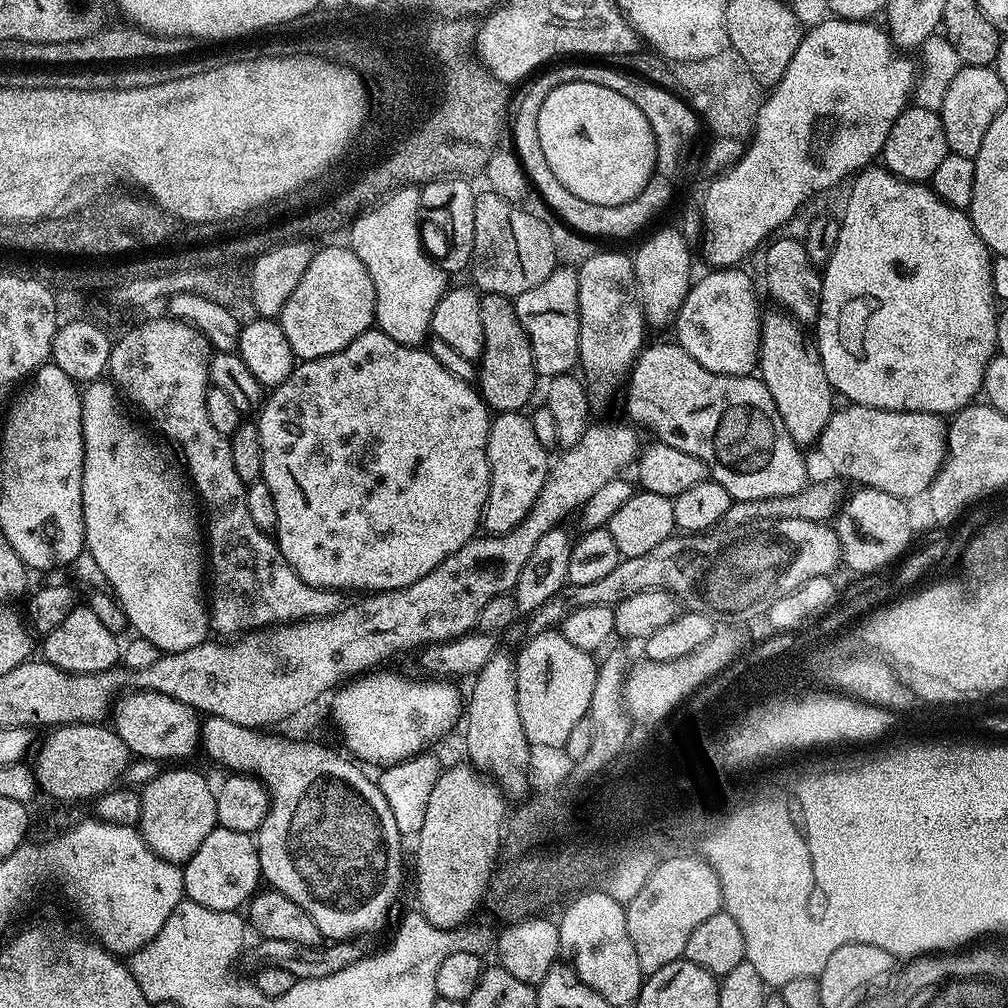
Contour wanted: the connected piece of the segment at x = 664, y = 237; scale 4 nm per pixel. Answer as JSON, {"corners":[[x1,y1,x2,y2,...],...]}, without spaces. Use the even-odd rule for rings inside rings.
{"corners":[[679,227,676,228,664,228,661,232,654,233,637,252,634,252,632,265,636,275,636,292,640,296,640,309,644,312,644,323,651,327,652,324,656,328,664,328,667,324,668,327,675,325,676,315,680,313,680,303,684,301,688,289,694,283,692,252,688,249,690,244,685,233]]}

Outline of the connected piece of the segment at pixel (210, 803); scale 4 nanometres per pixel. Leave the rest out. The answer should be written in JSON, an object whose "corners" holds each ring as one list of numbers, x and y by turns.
{"corners":[[172,766,169,772,157,771,150,781,139,789,141,839,157,857,174,865,187,864,202,846,206,834,218,827,216,822,216,794,213,785,200,772,188,766]]}

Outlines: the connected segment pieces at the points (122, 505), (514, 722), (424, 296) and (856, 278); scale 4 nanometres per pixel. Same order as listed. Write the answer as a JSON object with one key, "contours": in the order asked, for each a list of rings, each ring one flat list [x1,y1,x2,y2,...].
{"contours":[[[104,378,91,381,80,398,86,550,98,562,98,570,106,574,110,589,126,614,128,627,135,635,146,638,146,642,154,642,161,654,190,650,205,643,210,633,210,608,206,603,206,536,202,531,198,497,173,449,163,448,154,437,135,428,131,418,124,416,119,399,116,385]],[[493,651,491,658,481,666,479,672,475,673,472,682,472,693,469,696,467,693,466,711,462,716,467,763,489,781,496,780,495,787,505,797,523,797,530,788,528,774,530,745,526,738,526,730,522,730,522,718,518,718,515,655,511,651,509,653]],[[403,188,388,197,383,204,362,213,347,229,347,243,352,253,361,260,374,282,376,295,375,327,385,332,394,342,411,348,419,348,429,339,434,318,434,306,442,299,449,287,449,277,432,261,420,242,420,188]],[[869,166,857,172,851,184,848,201,844,204,844,216,839,217,840,229,836,231,836,245,828,263,822,268,820,312,816,315,814,325,814,343,820,351,822,370,826,370,826,378,833,393,845,395,853,404,895,412,955,414,961,408,967,408,981,395,986,366,998,352,998,301,992,285,993,257,990,250,977,234,971,215,963,208,955,208,942,202,927,183,903,180,883,166]]]}

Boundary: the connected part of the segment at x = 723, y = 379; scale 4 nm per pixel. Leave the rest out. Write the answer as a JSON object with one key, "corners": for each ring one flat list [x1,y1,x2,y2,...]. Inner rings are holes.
{"corners":[[649,343,637,356,630,373,630,379,626,384,626,389,628,388,628,412,637,420,635,423,641,429,643,429,642,427,649,428,656,435,653,437,661,444,674,446,678,450,686,450,686,454,694,454,694,458,698,458,698,462,702,462,708,467,709,477,718,481,731,494,733,500,761,500,762,498,784,496,799,491,804,486,806,477,804,477,804,460,800,457,801,449,790,438,790,434,782,422,782,414,778,414,778,406,774,406,770,390,766,390,764,381,760,379,759,375,723,376,722,374,714,374,703,368,698,362,694,362,694,358,690,358,690,354,686,354,684,347,678,343,651,344]]}

